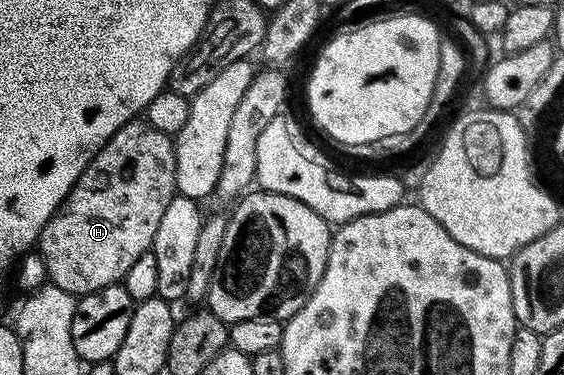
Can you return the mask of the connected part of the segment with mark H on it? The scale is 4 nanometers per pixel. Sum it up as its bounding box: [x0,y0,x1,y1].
[36,120,177,294]

